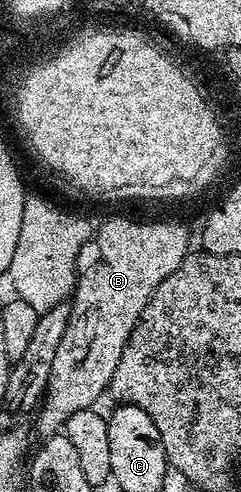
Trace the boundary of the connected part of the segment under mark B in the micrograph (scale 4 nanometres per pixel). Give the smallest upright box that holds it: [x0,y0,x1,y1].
[35,218,191,439]

